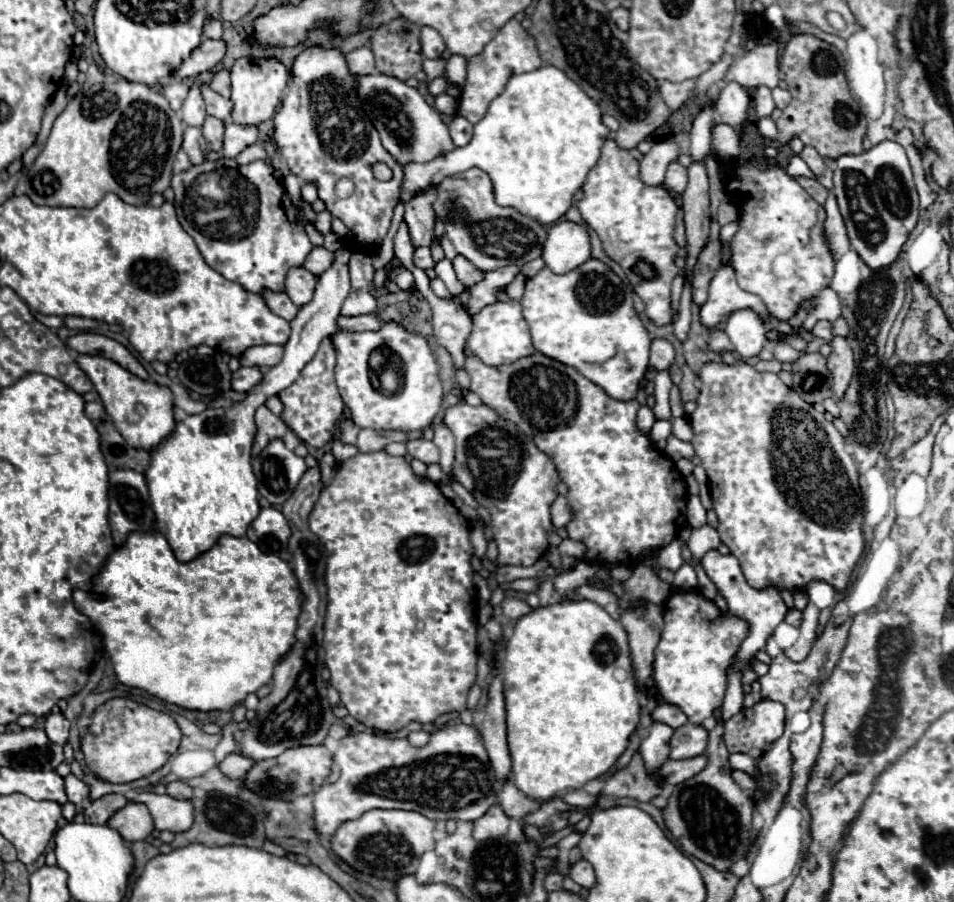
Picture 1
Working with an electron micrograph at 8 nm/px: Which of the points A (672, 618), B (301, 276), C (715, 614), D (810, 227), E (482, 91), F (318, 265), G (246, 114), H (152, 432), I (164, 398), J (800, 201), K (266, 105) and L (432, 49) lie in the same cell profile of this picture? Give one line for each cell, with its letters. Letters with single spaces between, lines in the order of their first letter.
A C
B
D J
E
F
G K
H I
L

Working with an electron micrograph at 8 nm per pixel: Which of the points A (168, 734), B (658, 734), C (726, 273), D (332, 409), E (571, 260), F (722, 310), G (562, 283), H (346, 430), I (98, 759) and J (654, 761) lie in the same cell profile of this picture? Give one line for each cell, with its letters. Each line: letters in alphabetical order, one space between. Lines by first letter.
A I
B J
C F
D
E
G
H

